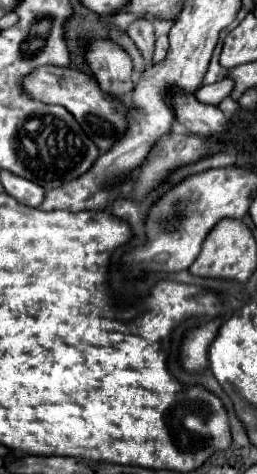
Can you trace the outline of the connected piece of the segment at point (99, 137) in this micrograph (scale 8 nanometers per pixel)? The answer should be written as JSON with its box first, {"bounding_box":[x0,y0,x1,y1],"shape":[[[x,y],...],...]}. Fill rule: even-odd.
{"bounding_box":[21,66,127,152],"shape":[[[39,66],[37,70],[29,72],[29,76],[23,78],[21,88],[33,100],[65,106],[77,118],[77,122],[81,124],[85,134],[97,144],[97,148],[101,152],[107,152],[113,146],[113,142],[119,140],[127,128],[125,106],[117,106],[119,102],[115,98],[107,98],[105,92],[99,88],[97,80],[85,72],[73,70],[69,66]]]}

